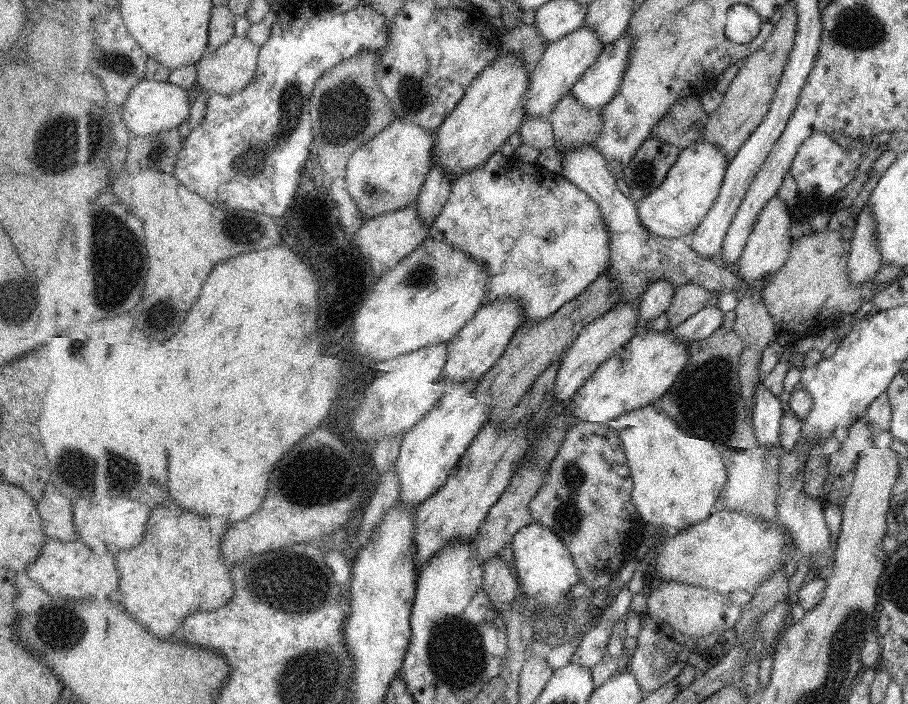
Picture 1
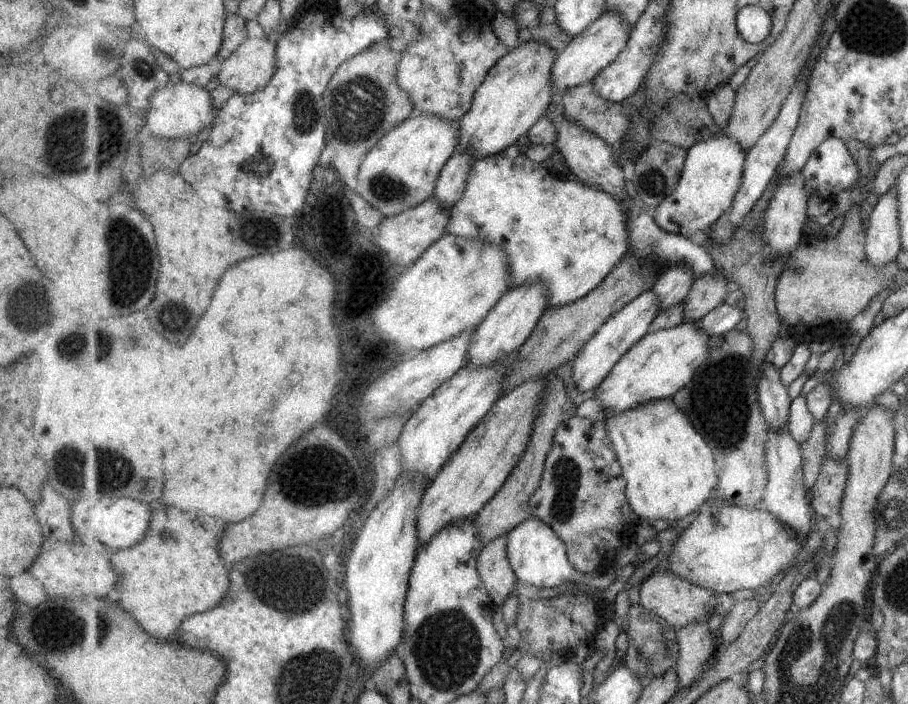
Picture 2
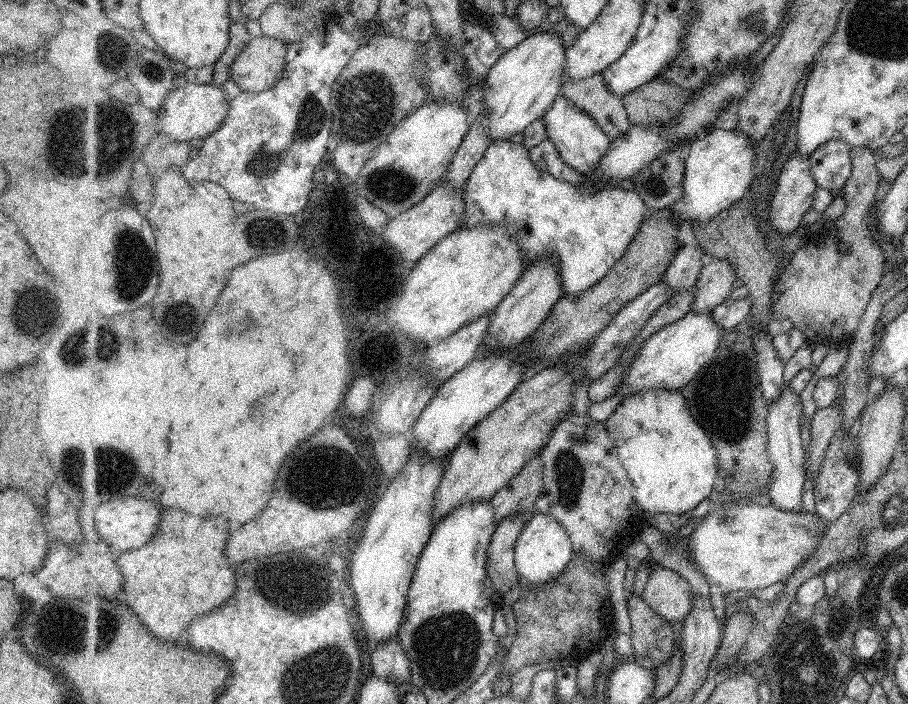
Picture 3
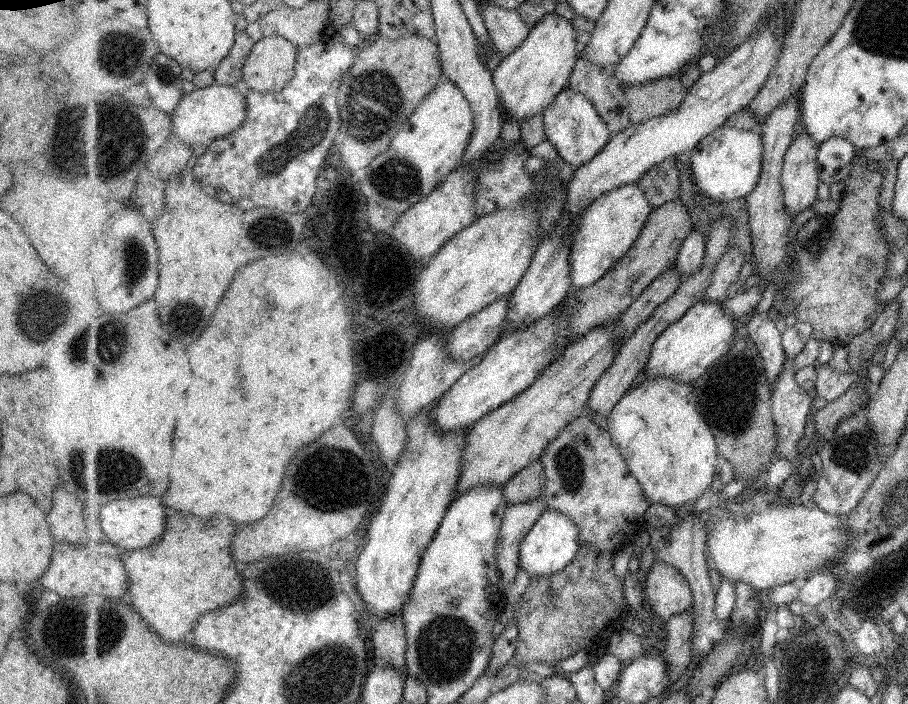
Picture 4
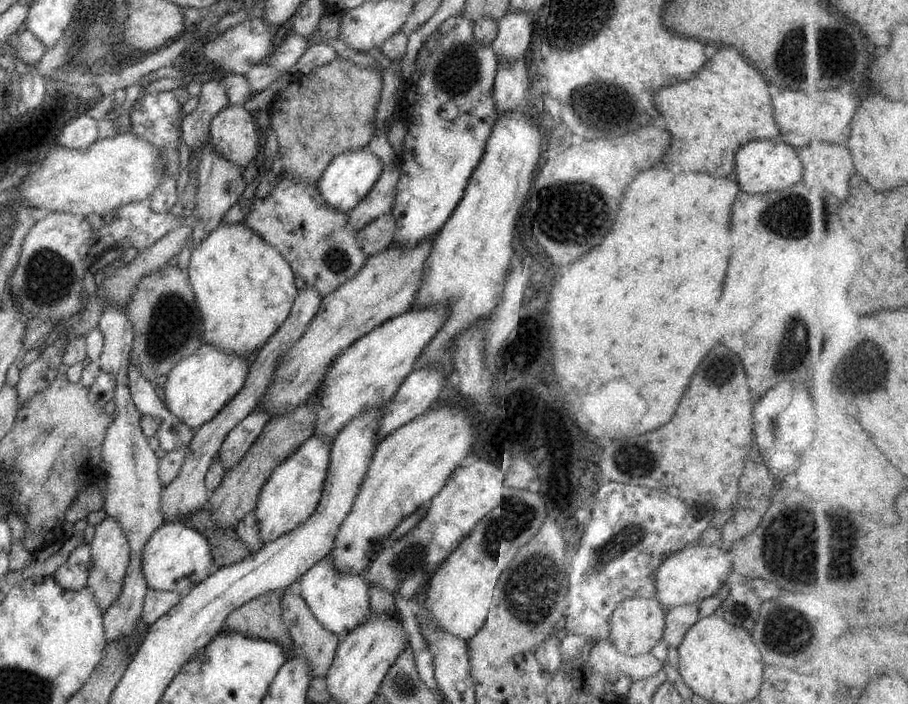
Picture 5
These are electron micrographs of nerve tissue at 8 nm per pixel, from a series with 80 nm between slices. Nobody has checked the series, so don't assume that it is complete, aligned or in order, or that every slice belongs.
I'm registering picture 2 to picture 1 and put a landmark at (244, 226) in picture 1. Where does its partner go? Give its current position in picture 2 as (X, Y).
(254, 227)

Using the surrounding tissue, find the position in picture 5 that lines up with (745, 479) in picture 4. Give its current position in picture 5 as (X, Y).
(160, 241)

